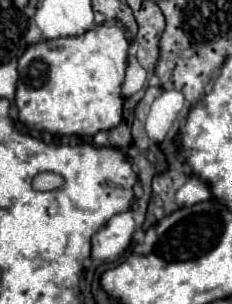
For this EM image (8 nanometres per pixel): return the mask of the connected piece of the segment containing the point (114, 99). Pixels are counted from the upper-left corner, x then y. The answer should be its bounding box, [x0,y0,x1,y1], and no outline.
[16,23,130,135]

